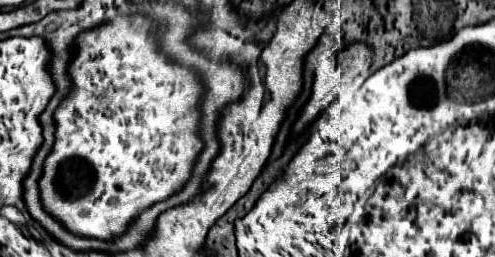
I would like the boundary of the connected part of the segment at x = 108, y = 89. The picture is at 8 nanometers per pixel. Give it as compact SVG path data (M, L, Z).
M115 17L113 21L109 21L107 25L99 25L87 33L81 33L77 37L77 51L75 51L75 61L71 63L71 79L75 83L75 89L71 91L71 95L59 105L59 109L55 111L55 123L57 123L57 133L55 133L55 145L51 155L45 161L43 167L43 177L39 181L41 187L41 197L43 197L43 205L45 209L59 221L63 221L63 225L67 229L71 229L73 233L85 235L85 237L97 237L97 239L113 239L115 235L123 233L127 223L137 217L143 209L147 209L149 205L153 205L155 201L161 201L169 195L173 195L189 177L191 165L197 157L197 153L201 151L201 139L197 133L197 123L199 123L199 99L203 95L203 87L197 79L197 75L189 69L183 69L179 65L173 65L171 61L167 61L155 45L155 39L151 37L151 27L147 19L143 17Z

